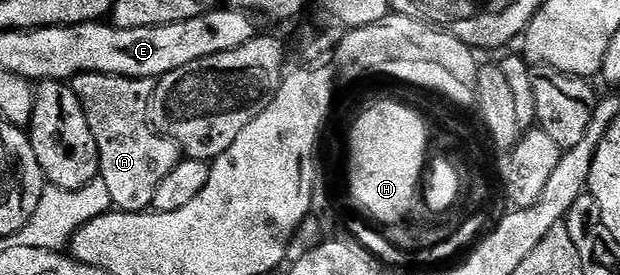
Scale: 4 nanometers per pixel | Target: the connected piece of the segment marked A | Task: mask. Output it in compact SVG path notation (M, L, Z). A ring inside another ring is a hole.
M78 75L71 80L70 86L78 101L82 101L90 133L94 133L100 158L98 177L106 181L113 208L117 211L147 212L154 201L154 193L158 193L158 185L170 177L182 158L180 148L171 139L158 134L148 122L148 102L156 91L155 82L151 79L127 79L121 75Z

